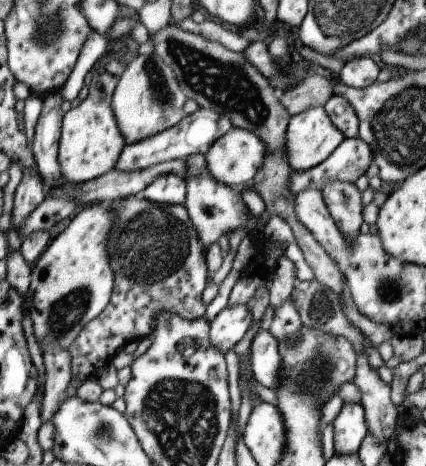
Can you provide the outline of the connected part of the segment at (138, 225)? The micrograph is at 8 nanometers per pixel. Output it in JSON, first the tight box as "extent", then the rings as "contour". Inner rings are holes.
{"extent":[67,195,210,383],"contour":[[[140,195],[119,199],[110,205],[115,212],[115,220],[111,224],[111,230],[107,232],[105,244],[114,279],[110,300],[103,312],[83,326],[75,340],[70,340],[70,346],[67,348],[71,358],[72,378],[77,378],[80,383],[94,377],[101,366],[108,365],[111,358],[120,352],[127,342],[145,339],[153,324],[151,318],[155,318],[157,314],[173,312],[183,320],[196,320],[204,316],[206,309],[206,305],[201,301],[202,291],[210,276],[206,270],[206,252],[203,252],[203,244],[199,242],[189,222],[186,209],[182,205],[151,204]]]}

